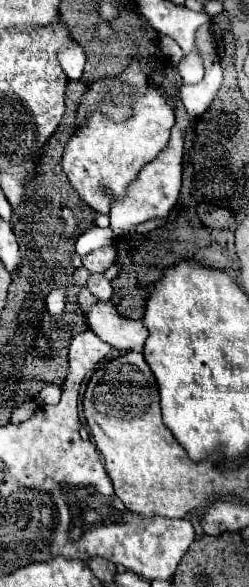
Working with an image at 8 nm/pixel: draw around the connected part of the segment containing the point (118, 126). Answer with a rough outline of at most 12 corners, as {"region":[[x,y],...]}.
{"region":[[153,85],[115,123],[91,109],[63,171],[103,215],[167,147],[171,105]]}

